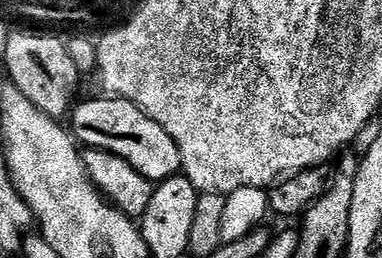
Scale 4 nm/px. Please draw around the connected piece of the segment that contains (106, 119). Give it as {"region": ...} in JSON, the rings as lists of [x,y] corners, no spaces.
{"region":[[[99,98],[88,99],[85,103],[77,102],[70,112],[71,134],[85,148],[109,151],[112,155],[122,157],[153,185],[163,183],[181,170],[178,145],[174,145],[170,133],[166,133],[166,129],[162,129],[158,121],[154,121],[141,107],[125,99]]]}

